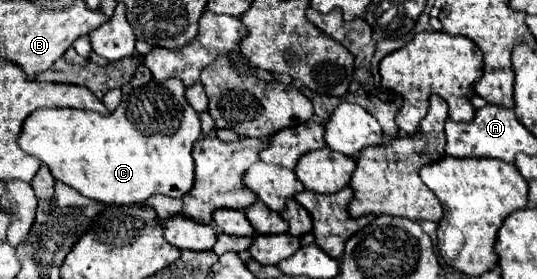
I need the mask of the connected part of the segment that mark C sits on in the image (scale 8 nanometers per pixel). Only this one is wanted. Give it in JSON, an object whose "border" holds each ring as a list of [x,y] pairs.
{"border":[[[150,80],[128,96],[124,94],[118,108],[108,116],[72,108],[38,108],[24,120],[18,146],[48,164],[56,180],[102,204],[140,204],[154,194],[180,198],[194,184],[192,146],[200,138],[200,116],[186,102],[184,92],[180,80],[164,80],[164,84]]]}

